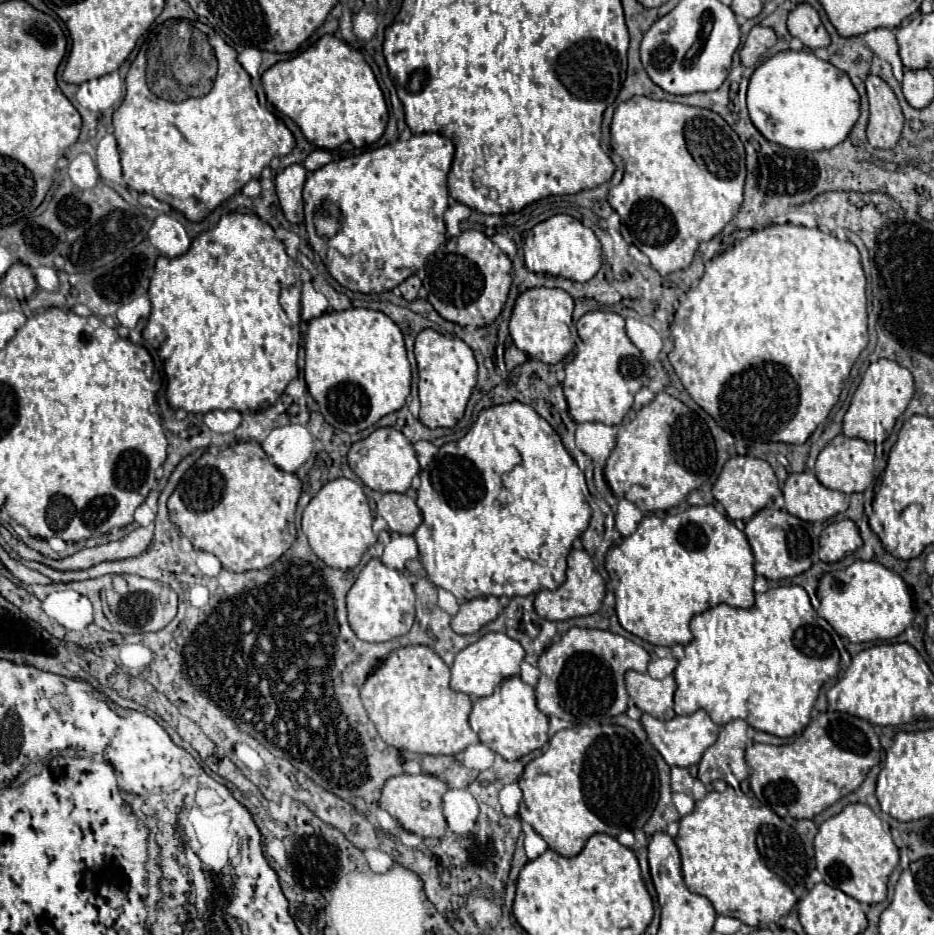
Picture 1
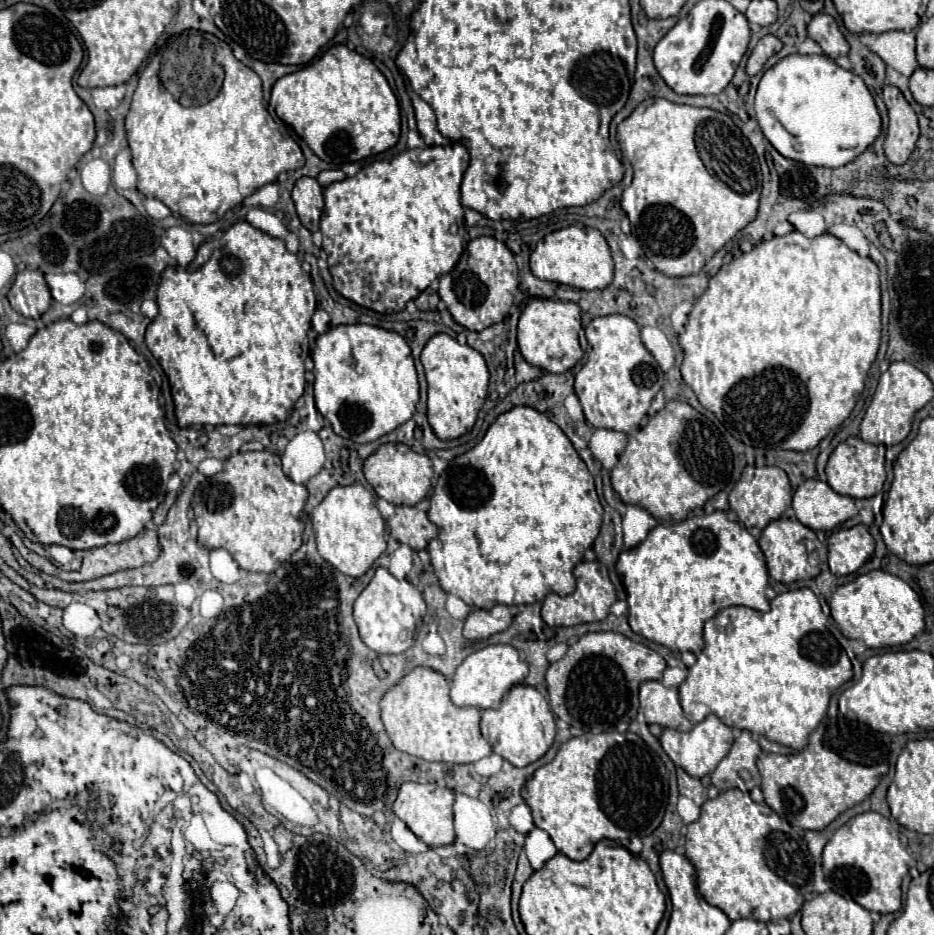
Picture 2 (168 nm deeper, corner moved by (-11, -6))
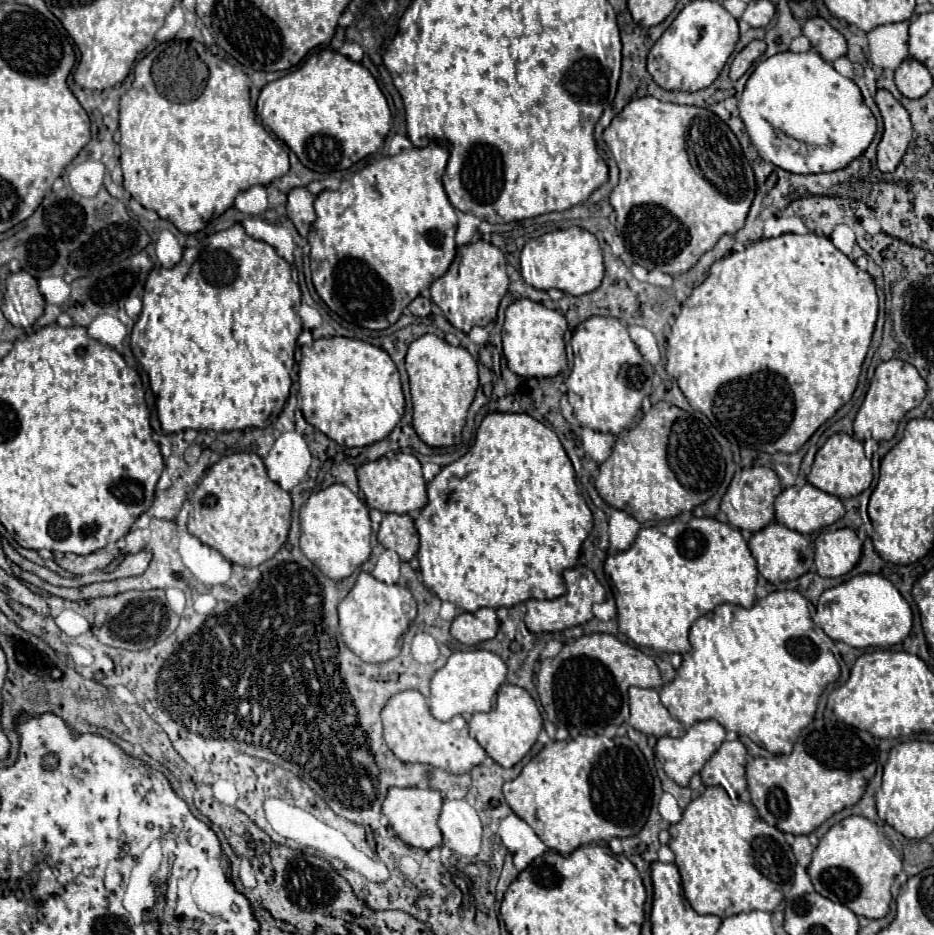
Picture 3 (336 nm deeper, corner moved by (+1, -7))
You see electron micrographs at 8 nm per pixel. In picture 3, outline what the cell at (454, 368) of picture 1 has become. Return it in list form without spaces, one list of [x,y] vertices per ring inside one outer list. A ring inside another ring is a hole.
[[[425,334],[411,342],[405,364],[411,382],[413,428],[417,436],[431,448],[453,446],[461,440],[467,410],[479,386],[475,358],[461,346],[451,346],[435,334]]]

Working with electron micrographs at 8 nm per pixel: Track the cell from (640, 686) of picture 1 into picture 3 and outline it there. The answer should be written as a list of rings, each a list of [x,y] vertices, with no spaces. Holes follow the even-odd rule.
[[[629,688],[631,718],[629,726],[647,736],[683,736],[685,728],[681,722],[673,720],[667,708],[659,700],[659,692],[653,688]]]

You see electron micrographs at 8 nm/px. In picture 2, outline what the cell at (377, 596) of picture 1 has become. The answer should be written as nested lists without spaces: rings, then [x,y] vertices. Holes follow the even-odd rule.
[[[379,567],[371,583],[355,599],[353,615],[359,627],[361,641],[367,647],[371,647],[375,653],[403,653],[413,647],[415,627],[425,615],[425,601],[409,581],[399,581],[387,569]]]

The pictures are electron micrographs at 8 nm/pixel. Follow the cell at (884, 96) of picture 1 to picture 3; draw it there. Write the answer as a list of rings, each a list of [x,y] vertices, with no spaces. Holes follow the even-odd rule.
[[[877,90],[875,104],[885,124],[883,138],[877,146],[877,166],[881,172],[893,172],[913,138],[909,114],[887,90]]]

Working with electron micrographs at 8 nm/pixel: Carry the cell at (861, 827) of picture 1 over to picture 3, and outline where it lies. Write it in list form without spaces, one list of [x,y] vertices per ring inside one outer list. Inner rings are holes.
[[[849,816],[821,838],[807,868],[815,892],[839,900],[857,916],[883,918],[891,904],[891,884],[901,872],[901,858],[885,844],[885,836],[865,816]]]

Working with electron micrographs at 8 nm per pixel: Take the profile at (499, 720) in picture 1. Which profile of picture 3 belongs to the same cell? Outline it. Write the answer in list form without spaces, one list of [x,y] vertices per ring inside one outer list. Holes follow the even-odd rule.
[[[503,684],[499,688],[497,704],[491,712],[485,714],[477,712],[469,718],[471,736],[483,746],[487,756],[491,756],[503,768],[513,768],[517,762],[525,758],[525,754],[537,742],[541,728],[543,728],[543,718],[535,700],[527,694],[527,690],[513,684]]]

